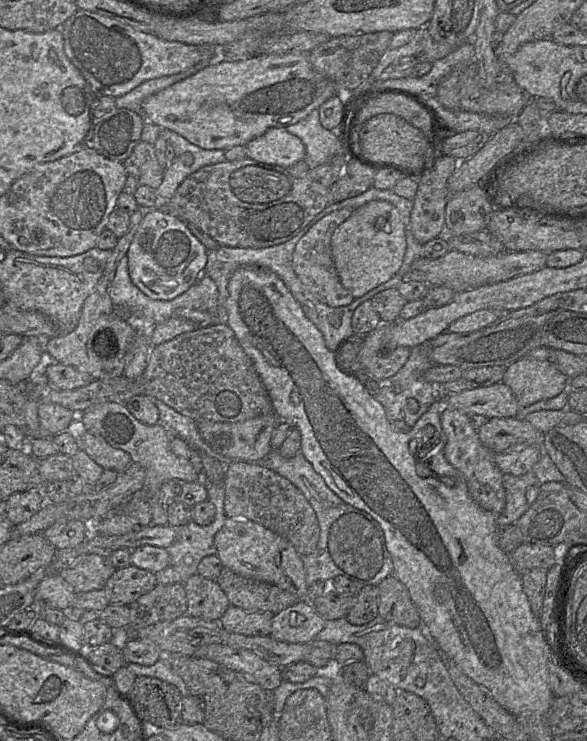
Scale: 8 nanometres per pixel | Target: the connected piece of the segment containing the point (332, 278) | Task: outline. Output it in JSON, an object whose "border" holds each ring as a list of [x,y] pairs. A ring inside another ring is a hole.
{"border":[[[342,208],[321,218],[299,239],[292,256],[292,266],[300,281],[319,301],[330,307],[347,306],[354,300],[352,294],[341,284],[331,253],[334,230],[346,221],[354,210]]]}

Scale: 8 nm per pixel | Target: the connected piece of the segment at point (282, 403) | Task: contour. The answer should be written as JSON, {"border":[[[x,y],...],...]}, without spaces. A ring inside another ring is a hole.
{"border":[[[255,266],[240,267],[231,276],[227,290],[228,298],[224,305],[227,313],[227,325],[232,329],[239,344],[252,361],[269,395],[274,413],[281,422],[286,422],[300,431],[300,451],[313,466],[314,470],[324,479],[326,485],[344,502],[356,509],[367,512],[380,524],[384,533],[386,548],[392,558],[393,575],[407,588],[409,596],[421,617],[422,627],[436,647],[440,652],[451,657],[461,671],[470,679],[486,688],[492,697],[513,716],[521,713],[546,715],[554,699],[549,683],[551,648],[546,641],[540,620],[532,611],[528,597],[523,591],[521,575],[515,570],[510,554],[503,552],[495,542],[498,517],[481,508],[471,498],[465,476],[445,458],[446,436],[441,424],[442,393],[439,392],[439,399],[419,418],[409,432],[398,432],[387,419],[383,405],[375,399],[356,376],[338,366],[335,353],[327,348],[320,330],[306,317],[301,305],[274,272]],[[414,439],[418,442],[418,452],[425,447],[425,455],[421,460],[428,462],[430,469],[433,471],[431,477],[422,478],[416,472],[417,459],[409,449],[409,444]],[[443,476],[454,477],[455,485],[453,487],[446,486],[441,481]]]}

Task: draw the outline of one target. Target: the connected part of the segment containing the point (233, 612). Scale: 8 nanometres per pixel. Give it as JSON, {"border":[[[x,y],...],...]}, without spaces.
{"border":[[[230,605],[219,619],[219,624],[227,631],[247,636],[267,636],[271,633],[274,614],[253,612]]]}

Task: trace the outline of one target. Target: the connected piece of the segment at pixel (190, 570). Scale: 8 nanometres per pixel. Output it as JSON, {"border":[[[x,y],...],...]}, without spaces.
{"border":[[[205,483],[208,500],[215,508],[214,520],[207,526],[200,526],[193,520],[176,529],[177,538],[167,548],[171,566],[178,571],[184,583],[197,573],[199,562],[208,555],[217,554],[214,536],[226,519],[224,510],[224,483]]]}

